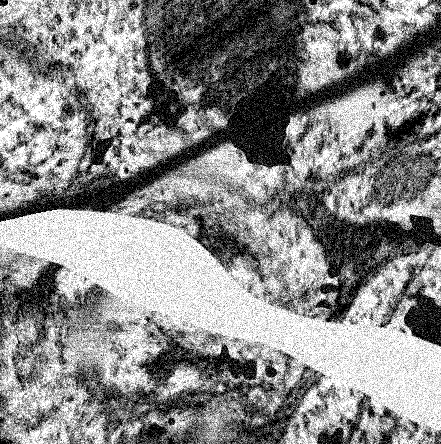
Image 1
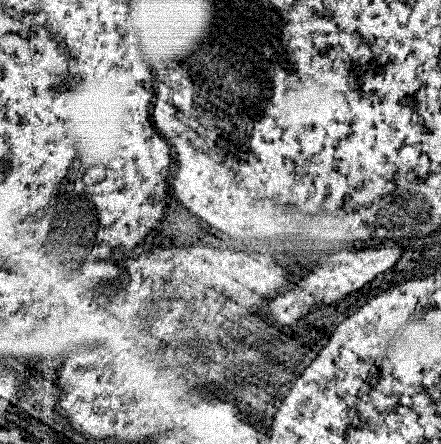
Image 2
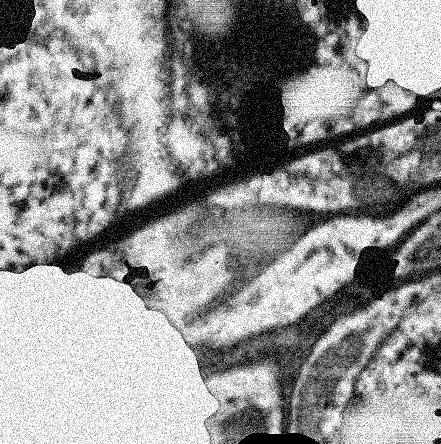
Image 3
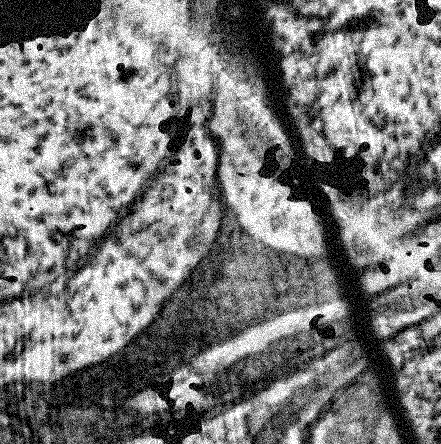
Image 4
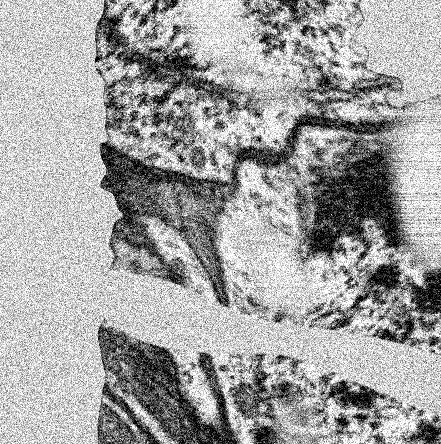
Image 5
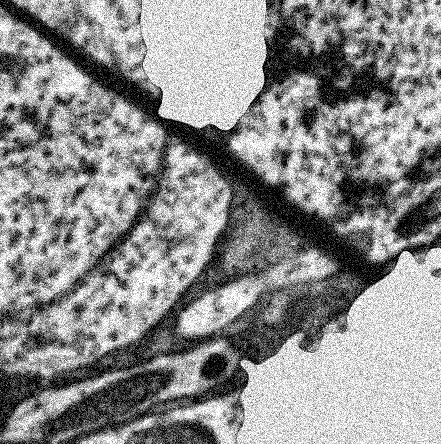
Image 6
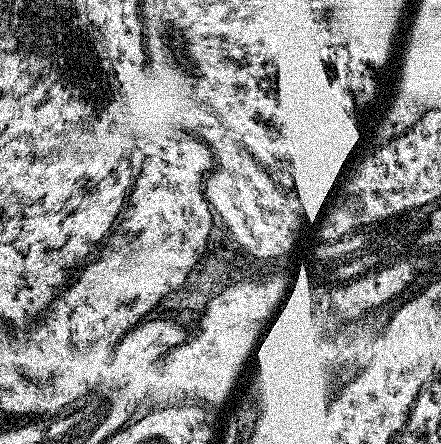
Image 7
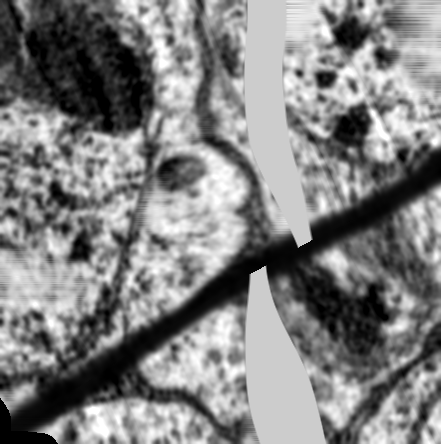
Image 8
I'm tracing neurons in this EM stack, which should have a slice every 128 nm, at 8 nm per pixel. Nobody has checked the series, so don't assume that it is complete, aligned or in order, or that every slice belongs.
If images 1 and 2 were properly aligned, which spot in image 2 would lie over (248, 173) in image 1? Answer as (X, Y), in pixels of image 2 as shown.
(231, 214)

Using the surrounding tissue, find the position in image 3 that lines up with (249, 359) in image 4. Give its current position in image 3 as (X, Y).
(229, 327)

